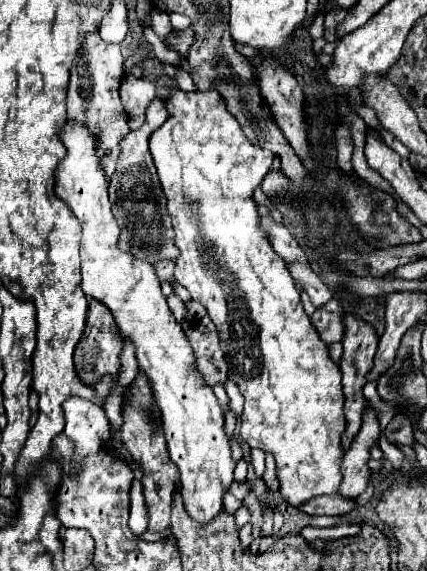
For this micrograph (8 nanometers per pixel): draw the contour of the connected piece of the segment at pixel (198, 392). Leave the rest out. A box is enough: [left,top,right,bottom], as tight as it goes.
[54,120,236,522]

